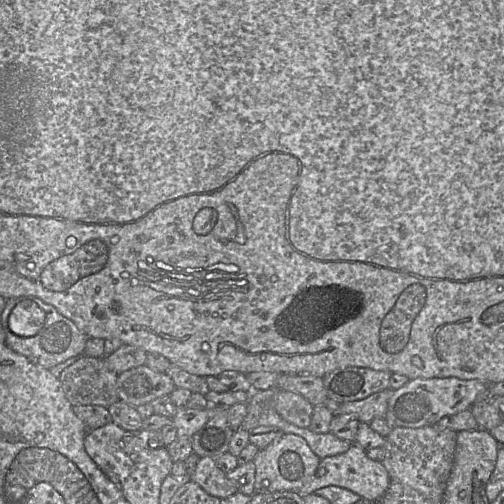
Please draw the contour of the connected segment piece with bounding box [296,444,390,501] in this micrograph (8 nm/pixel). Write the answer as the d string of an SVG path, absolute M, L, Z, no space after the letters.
M351 444L346 452L321 459L313 478L296 492L303 497L323 487L337 486L354 492L363 500L379 501L386 493L389 484L389 474L381 461L370 459L363 448L356 444Z

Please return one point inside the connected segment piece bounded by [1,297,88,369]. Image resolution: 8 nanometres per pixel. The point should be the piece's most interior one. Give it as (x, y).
(59, 339)

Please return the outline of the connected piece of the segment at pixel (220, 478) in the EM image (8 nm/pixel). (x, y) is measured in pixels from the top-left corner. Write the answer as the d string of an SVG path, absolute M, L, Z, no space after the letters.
M201 457L190 479L198 484L206 493L219 499L227 498L236 492L237 487L218 468L213 458Z

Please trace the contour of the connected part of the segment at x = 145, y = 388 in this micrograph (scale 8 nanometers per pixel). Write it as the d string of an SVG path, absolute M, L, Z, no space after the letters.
M146 365L118 374L116 387L118 401L135 408L169 396L176 388L166 373L156 372Z

